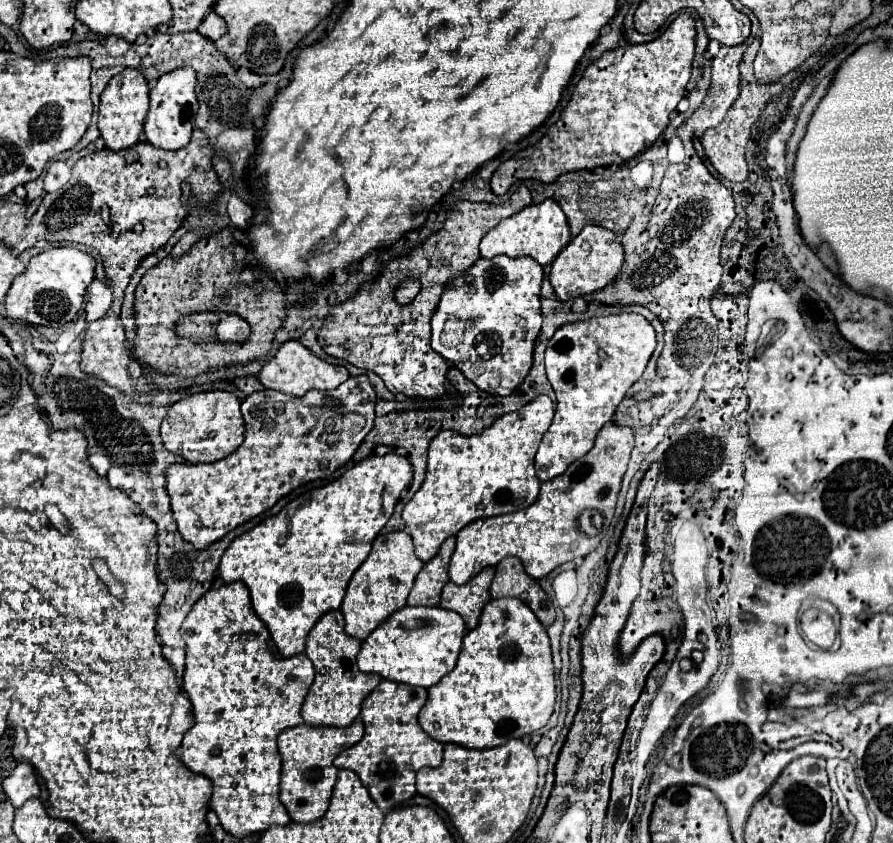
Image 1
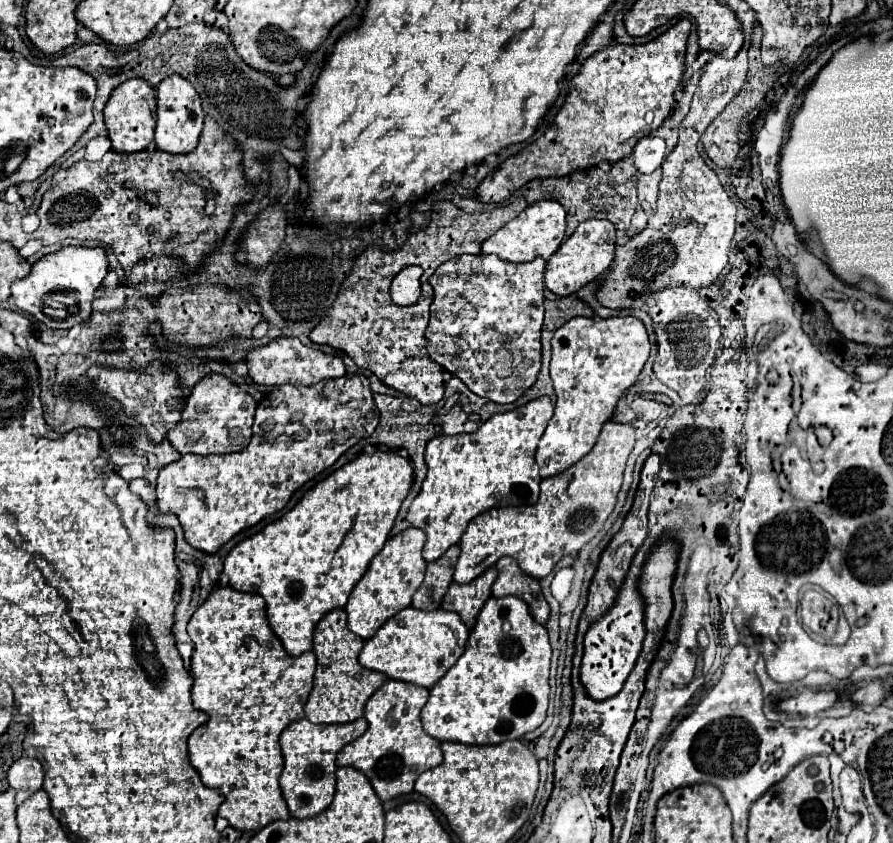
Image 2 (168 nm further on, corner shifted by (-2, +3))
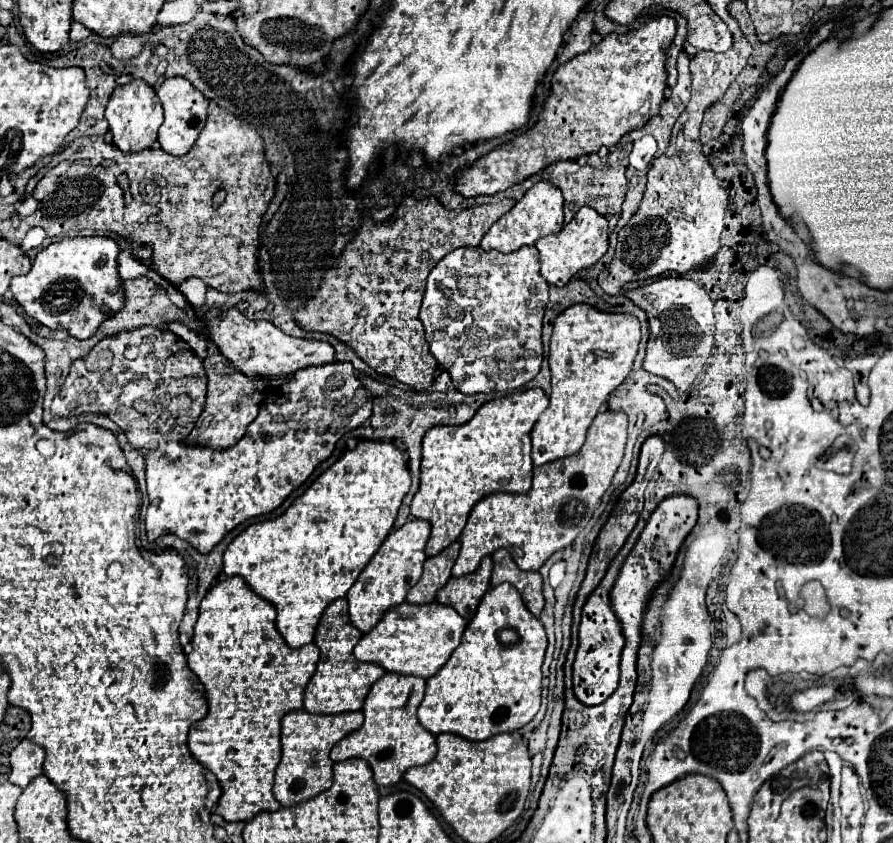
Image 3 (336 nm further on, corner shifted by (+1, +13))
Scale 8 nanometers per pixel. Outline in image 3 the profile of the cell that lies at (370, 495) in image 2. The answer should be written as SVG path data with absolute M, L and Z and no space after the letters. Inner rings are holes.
M359 441L359 445L351 451L347 451L337 463L333 463L325 473L321 473L313 483L311 487L299 497L295 499L295 503L277 519L273 521L261 521L261 523L255 523L251 527L247 527L241 535L237 535L231 545L227 547L225 551L225 557L223 557L223 571L227 577L243 577L247 581L247 585L263 599L271 601L271 605L275 605L277 609L277 629L279 633L283 635L283 639L287 641L287 645L291 649L297 649L297 647L303 647L305 643L311 643L313 637L315 637L315 629L317 629L317 623L325 611L325 607L329 603L333 603L335 599L341 599L347 595L347 591L351 589L351 585L357 581L359 573L363 571L363 567L371 561L371 557L377 553L377 549L381 547L381 543L385 541L385 537L389 535L393 523L395 523L395 517L397 517L397 511L401 507L401 501L403 497L407 495L411 487L411 475L409 475L409 469L407 469L407 463L403 461L403 453L393 445L393 443L387 443L387 441Z

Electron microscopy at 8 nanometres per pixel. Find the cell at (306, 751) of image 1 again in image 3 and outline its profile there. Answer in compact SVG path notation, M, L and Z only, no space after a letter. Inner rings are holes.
M305 709L291 711L281 721L281 743L283 743L283 757L275 771L275 785L273 785L273 797L281 805L297 805L303 803L331 785L333 777L333 761L329 759L331 747L341 741L345 735L353 733L363 725L363 713L351 711L341 715L313 715Z

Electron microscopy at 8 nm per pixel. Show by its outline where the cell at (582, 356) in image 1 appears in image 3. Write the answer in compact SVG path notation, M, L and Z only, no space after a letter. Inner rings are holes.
M571 305L553 325L549 345L551 395L549 407L531 429L533 465L575 455L585 443L585 433L607 397L631 371L641 339L639 319L629 313L601 313L591 305Z

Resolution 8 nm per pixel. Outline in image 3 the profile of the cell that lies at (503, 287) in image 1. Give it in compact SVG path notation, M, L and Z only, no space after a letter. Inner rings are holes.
M461 247L447 253L429 273L421 305L421 321L431 355L451 375L455 389L467 395L507 393L531 381L543 361L541 325L549 301L549 283L539 273L539 253L535 247L521 247L509 255L483 251L481 247Z

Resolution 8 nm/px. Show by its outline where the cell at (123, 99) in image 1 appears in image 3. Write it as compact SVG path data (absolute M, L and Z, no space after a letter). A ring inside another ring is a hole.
M133 81L113 91L105 117L109 121L109 131L113 133L113 143L125 153L135 153L149 149L157 141L157 131L163 123L163 107L159 105L153 87L149 87L145 81Z

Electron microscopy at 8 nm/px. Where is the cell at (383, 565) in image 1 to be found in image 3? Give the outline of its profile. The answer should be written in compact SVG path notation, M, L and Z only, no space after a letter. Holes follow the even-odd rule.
M423 519L409 521L401 529L391 531L389 537L379 547L379 551L367 563L355 585L349 589L347 595L349 617L351 623L361 629L361 633L371 631L391 607L403 603L407 591L421 579L423 563L427 559L425 543L429 539L429 533L431 533L431 525Z

